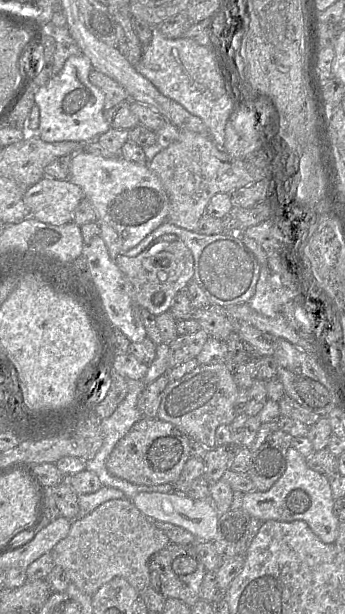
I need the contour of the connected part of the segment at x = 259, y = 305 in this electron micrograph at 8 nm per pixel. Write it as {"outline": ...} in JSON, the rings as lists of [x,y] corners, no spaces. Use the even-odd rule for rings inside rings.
{"outline":[[[261,266],[255,292],[247,304],[263,316],[274,317],[280,314],[281,306],[287,302],[286,289],[268,266]]]}

